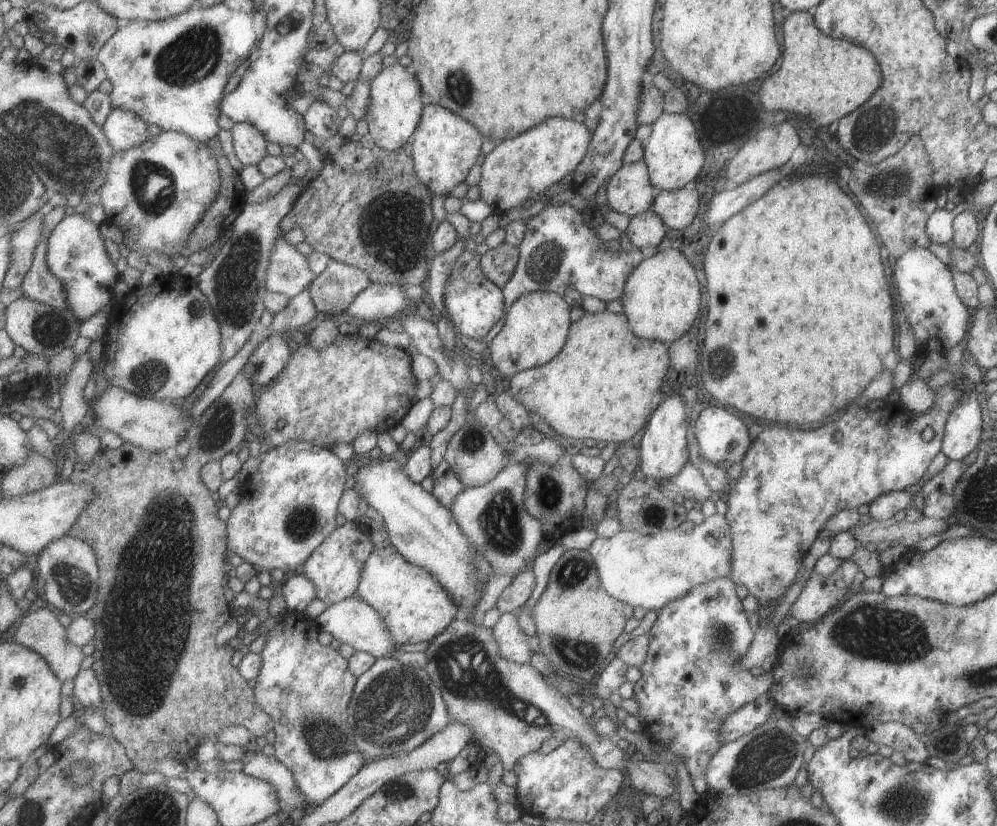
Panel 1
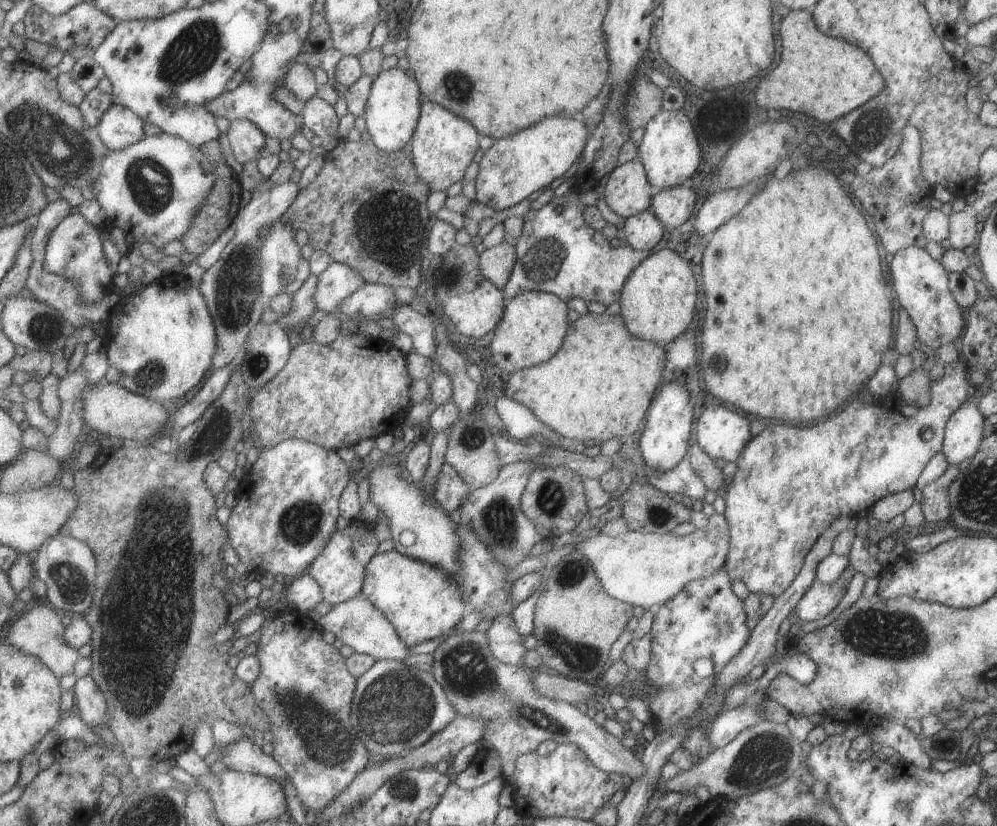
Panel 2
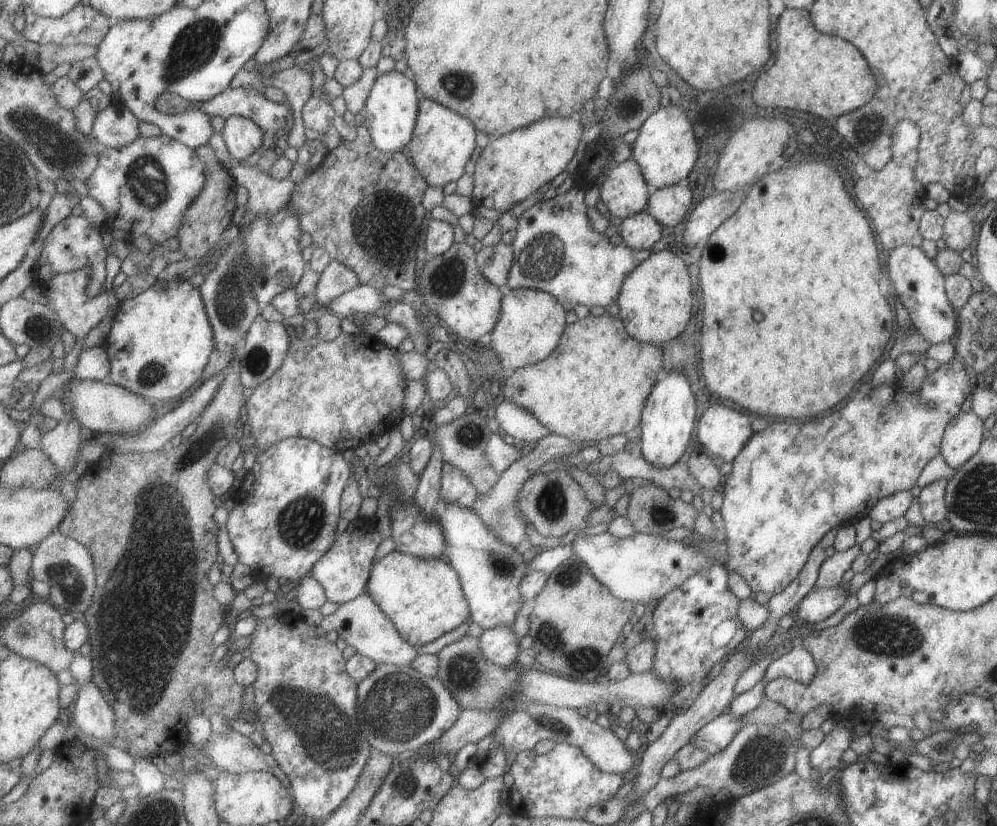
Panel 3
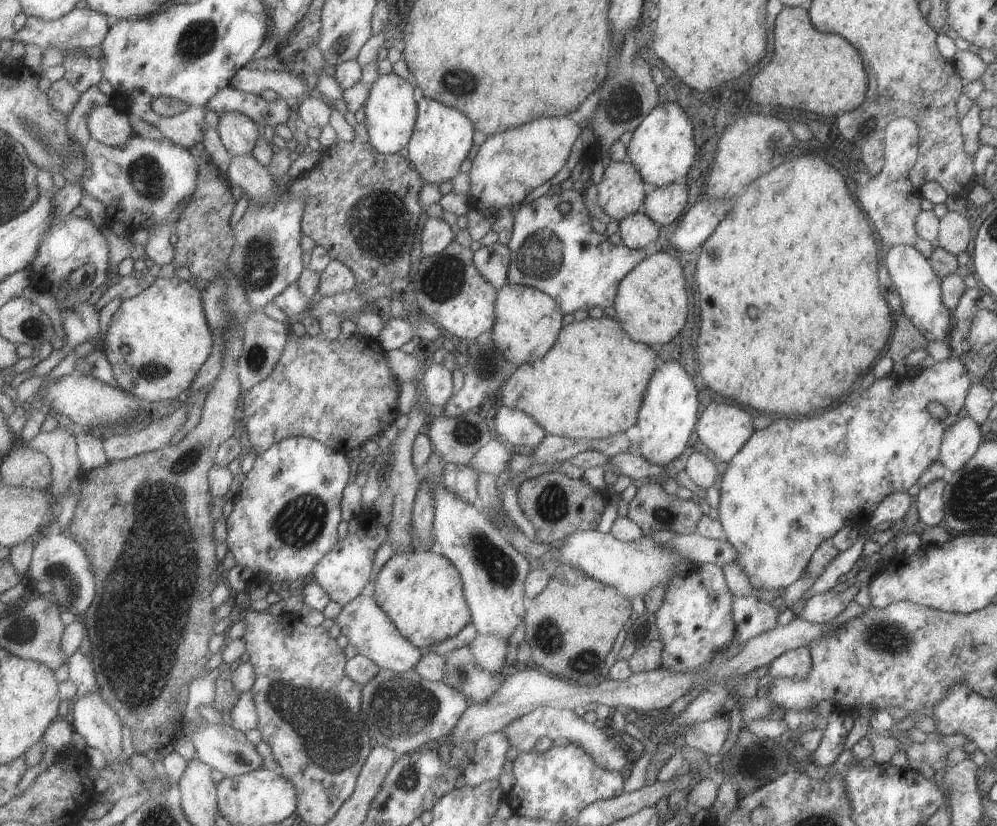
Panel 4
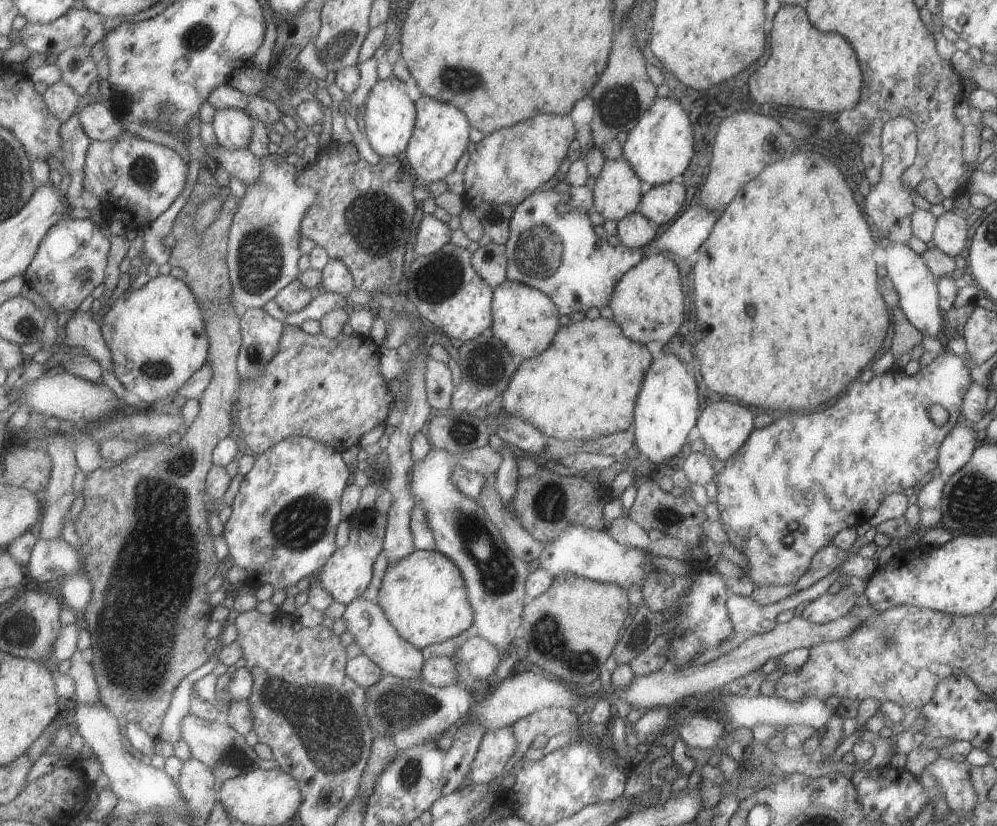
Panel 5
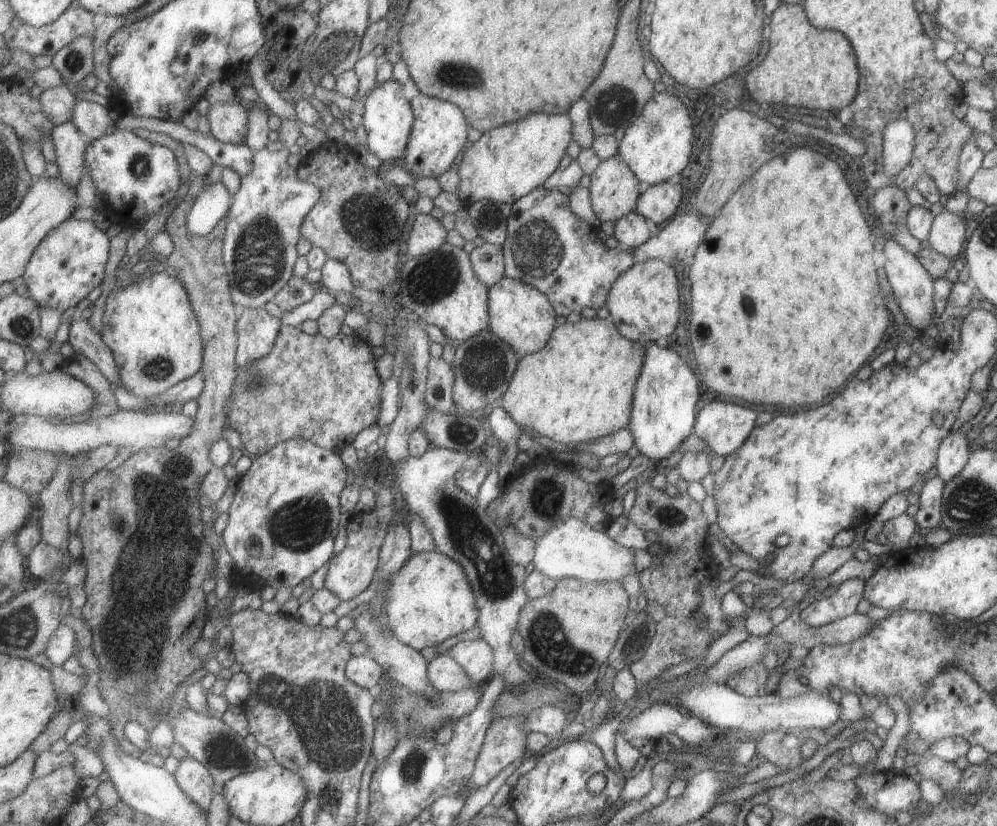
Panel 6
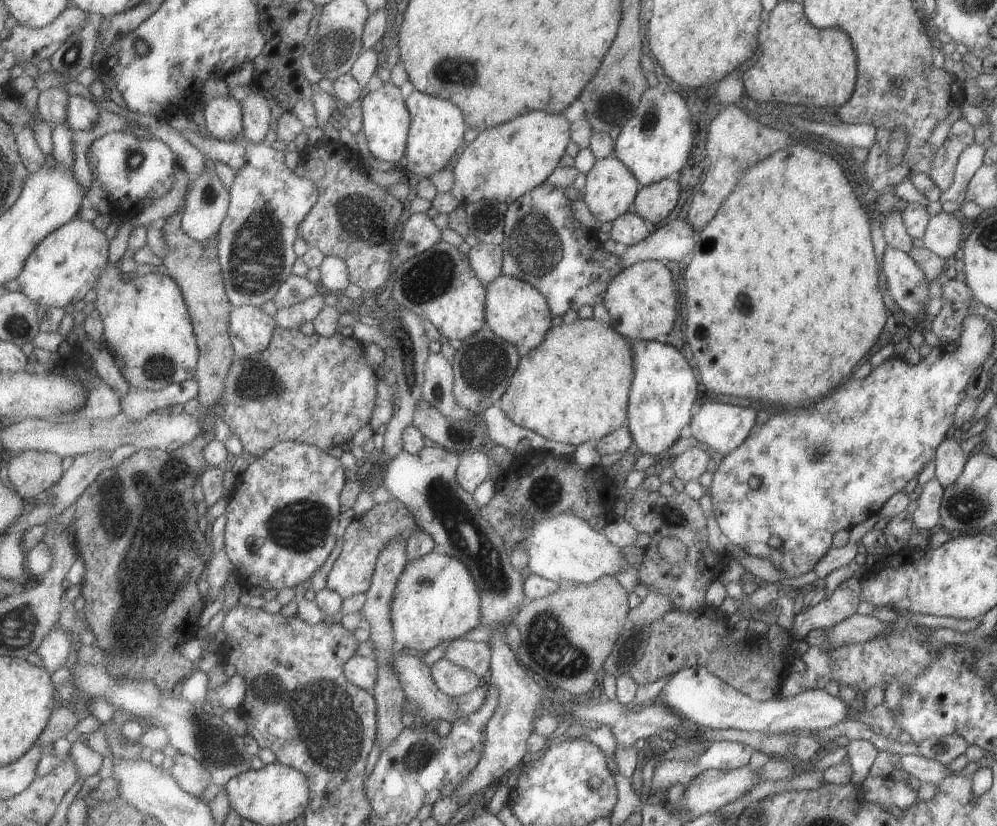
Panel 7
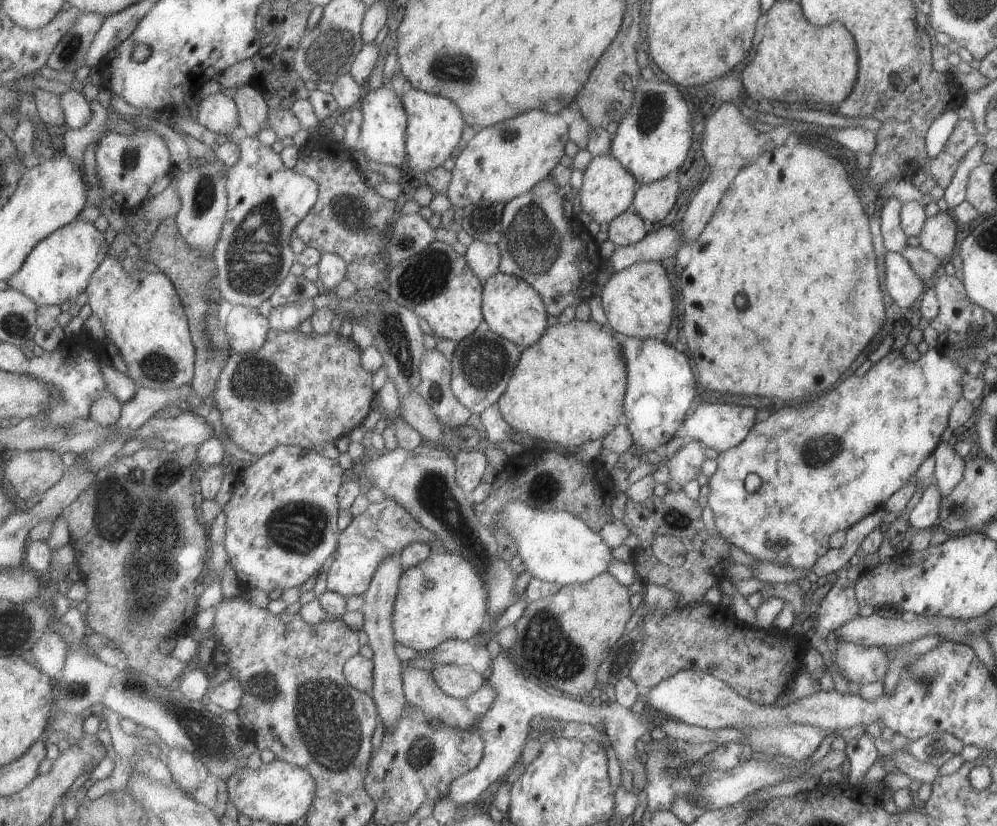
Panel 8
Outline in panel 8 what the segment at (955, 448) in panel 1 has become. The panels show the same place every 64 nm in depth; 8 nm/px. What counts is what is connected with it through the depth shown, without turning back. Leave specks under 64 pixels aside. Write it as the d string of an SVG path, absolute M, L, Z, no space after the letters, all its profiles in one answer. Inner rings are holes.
M939 442L933 450L935 459L935 486L940 496L947 496L963 476L964 462L961 456L946 442Z

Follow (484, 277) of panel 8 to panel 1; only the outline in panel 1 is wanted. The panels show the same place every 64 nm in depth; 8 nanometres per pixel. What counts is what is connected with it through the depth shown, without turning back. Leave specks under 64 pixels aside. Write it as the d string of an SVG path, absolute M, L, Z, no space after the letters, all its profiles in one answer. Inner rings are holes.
M507 242L488 250L482 256L482 265L486 275L500 287L504 287L513 278L519 261L520 248Z

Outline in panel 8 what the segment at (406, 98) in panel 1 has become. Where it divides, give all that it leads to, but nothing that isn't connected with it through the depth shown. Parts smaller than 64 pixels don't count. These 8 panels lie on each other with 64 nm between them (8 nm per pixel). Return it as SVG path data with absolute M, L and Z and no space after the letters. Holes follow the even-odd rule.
M383 85L377 90L368 90L368 94L361 102L361 110L364 114L363 124L360 132L360 144L368 159L377 164L385 164L398 168L403 162L408 161L407 126L409 116L403 104L402 98L391 89L390 85Z

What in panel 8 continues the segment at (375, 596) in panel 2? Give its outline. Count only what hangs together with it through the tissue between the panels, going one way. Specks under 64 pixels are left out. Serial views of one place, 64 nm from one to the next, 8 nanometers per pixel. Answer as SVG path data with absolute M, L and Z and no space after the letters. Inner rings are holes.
M432 553L419 566L409 568L400 581L395 612L394 636L402 646L415 651L434 650L449 640L471 640L488 623L489 592L483 576L471 561L459 554Z

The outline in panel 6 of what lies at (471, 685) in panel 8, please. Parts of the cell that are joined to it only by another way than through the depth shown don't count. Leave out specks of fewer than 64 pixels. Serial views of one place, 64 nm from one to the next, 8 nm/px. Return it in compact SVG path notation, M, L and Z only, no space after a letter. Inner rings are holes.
M449 654L435 657L429 664L429 677L431 684L440 692L459 692L475 682L465 668L458 664Z

